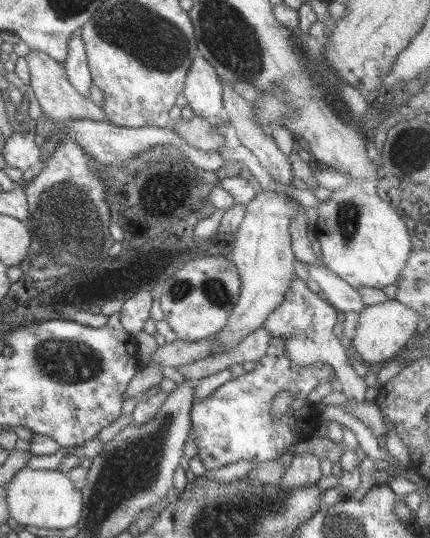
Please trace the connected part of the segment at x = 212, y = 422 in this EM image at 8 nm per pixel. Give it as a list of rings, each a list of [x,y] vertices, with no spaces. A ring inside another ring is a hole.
[[[270,338],[265,355],[255,361],[255,367],[251,371],[245,371],[243,375],[221,383],[215,388],[207,398],[196,398],[190,410],[190,432],[195,437],[197,445],[197,458],[206,470],[219,469],[225,464],[239,462],[239,460],[253,460],[253,462],[263,462],[279,457],[289,445],[294,444],[299,436],[299,424],[297,423],[302,416],[302,411],[308,406],[305,404],[305,396],[315,389],[317,383],[321,381],[335,382],[335,372],[326,364],[313,363],[311,365],[297,366],[285,355],[283,351],[283,339]],[[287,390],[291,395],[291,402],[281,416],[271,416],[268,404],[275,396],[275,393]]]

